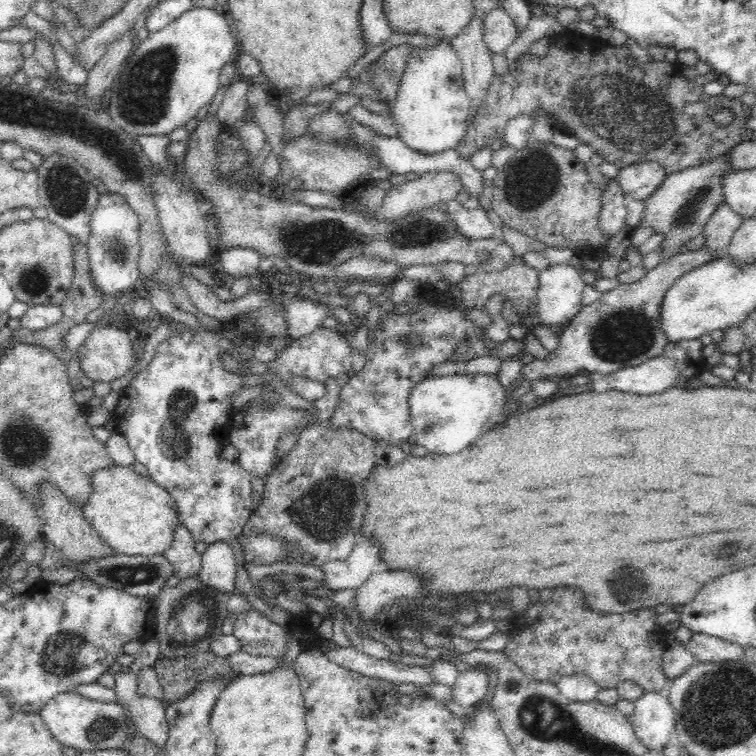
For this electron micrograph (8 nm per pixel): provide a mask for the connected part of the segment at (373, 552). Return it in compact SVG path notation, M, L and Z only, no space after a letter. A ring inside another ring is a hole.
M362 538L360 542L354 544L354 550L350 552L350 556L344 560L325 562L320 568L323 573L321 585L326 585L326 588L333 588L337 591L346 590L346 588L358 588L366 582L366 578L374 572L374 566L380 564L380 548L376 542Z

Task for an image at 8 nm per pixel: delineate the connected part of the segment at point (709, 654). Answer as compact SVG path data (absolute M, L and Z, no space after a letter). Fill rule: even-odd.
M693 633L689 642L684 645L698 663L723 663L746 658L745 647L704 633Z

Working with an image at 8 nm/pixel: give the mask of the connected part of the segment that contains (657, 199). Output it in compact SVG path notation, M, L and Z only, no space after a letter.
M724 152L700 166L667 174L659 188L643 200L643 218L639 226L648 226L653 228L655 233L664 235L659 247L663 250L664 259L680 252L682 246L700 235L712 213L725 201L721 178L734 169L729 164L727 154L728 152Z

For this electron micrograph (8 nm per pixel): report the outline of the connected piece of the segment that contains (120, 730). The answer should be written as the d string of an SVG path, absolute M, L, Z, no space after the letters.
M66 689L53 696L38 712L48 731L63 746L76 750L122 749L126 743L128 715L118 701L101 702Z

